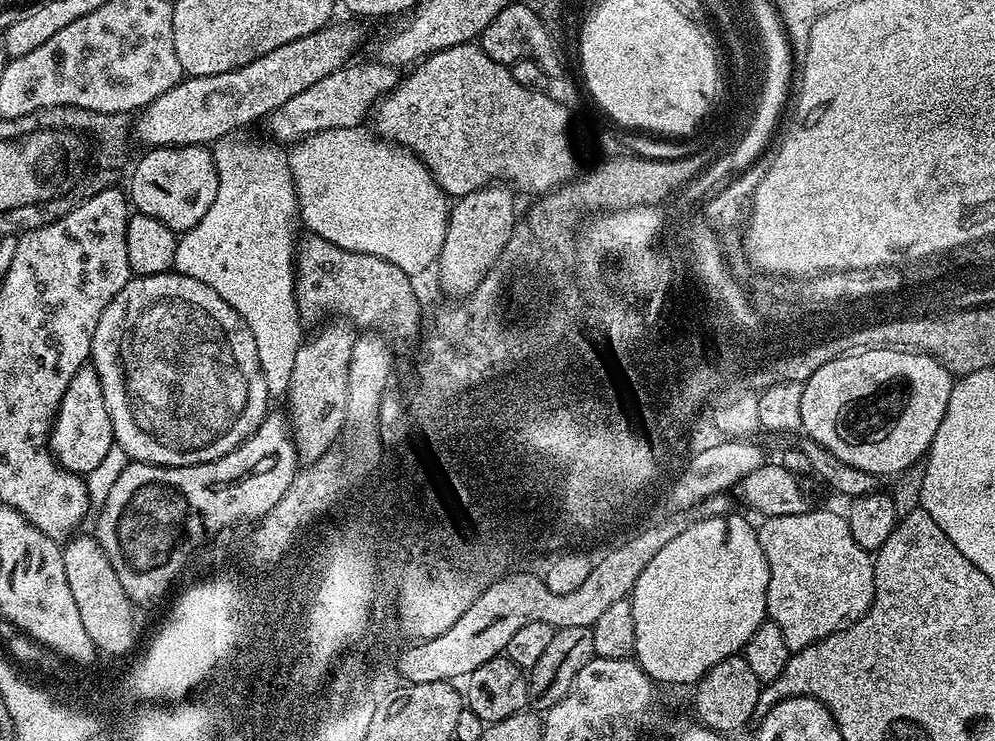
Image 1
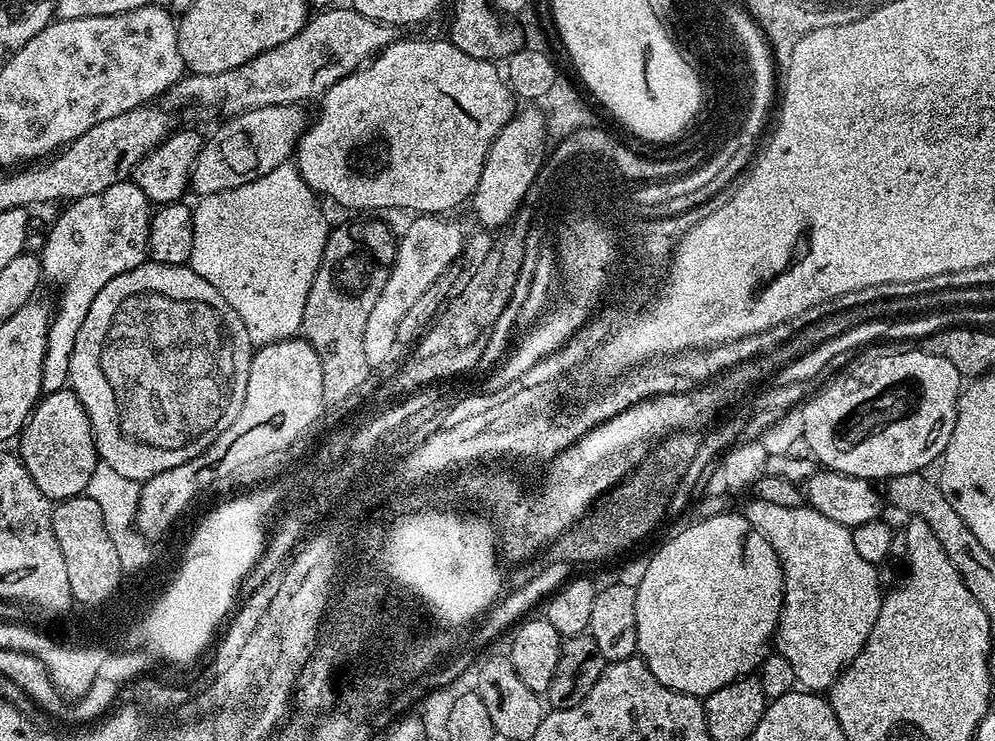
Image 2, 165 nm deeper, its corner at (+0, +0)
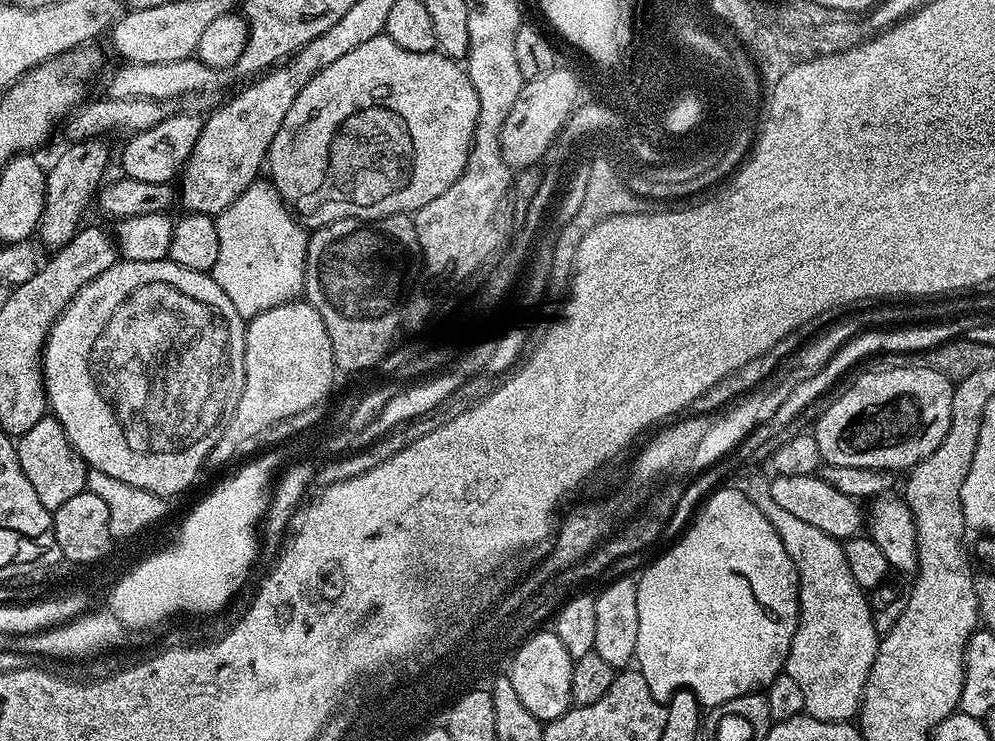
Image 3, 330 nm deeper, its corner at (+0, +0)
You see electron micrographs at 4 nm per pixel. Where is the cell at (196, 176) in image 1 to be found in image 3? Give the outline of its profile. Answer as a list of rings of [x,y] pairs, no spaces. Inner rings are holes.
[[[192,112],[169,114],[158,126],[150,126],[150,130],[133,132],[124,144],[124,153],[120,156],[120,164],[124,167],[123,175],[129,180],[138,182],[158,182],[167,184],[175,181],[184,171],[184,164],[194,150],[194,142],[198,142],[198,134],[202,134],[204,120]]]

